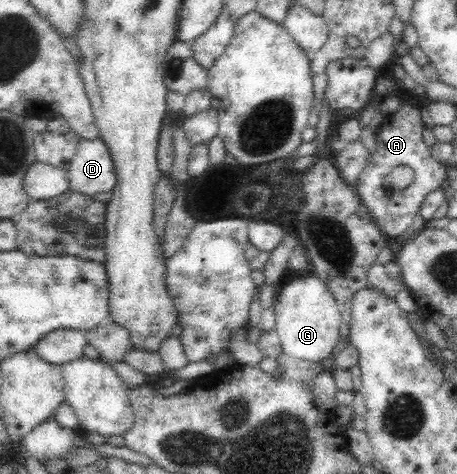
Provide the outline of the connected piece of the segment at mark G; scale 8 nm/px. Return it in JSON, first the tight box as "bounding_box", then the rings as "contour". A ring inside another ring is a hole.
{"bounding_box":[274,274,341,363],"contour":[[[314,274],[305,278],[295,278],[285,284],[274,303],[276,326],[283,353],[289,357],[319,363],[328,359],[339,342],[341,312],[336,299],[325,283]]]}

